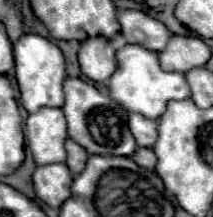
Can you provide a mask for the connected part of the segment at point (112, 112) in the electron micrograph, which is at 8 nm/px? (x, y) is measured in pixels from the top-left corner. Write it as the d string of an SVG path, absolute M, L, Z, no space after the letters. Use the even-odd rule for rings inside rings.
M68 78L64 82L64 114L68 120L68 136L78 142L88 154L106 154L106 156L132 156L136 150L136 140L128 128L128 112L114 102L110 96L104 96L96 86L82 82L80 78Z

